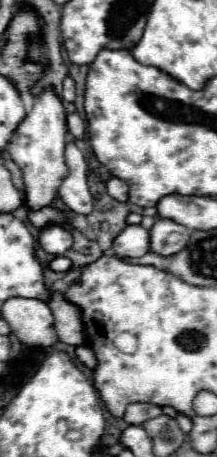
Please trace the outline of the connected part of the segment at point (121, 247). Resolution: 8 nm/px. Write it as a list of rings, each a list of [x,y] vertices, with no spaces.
[[[127,225],[113,241],[111,251],[121,259],[145,255],[149,251],[149,231],[141,225]]]

